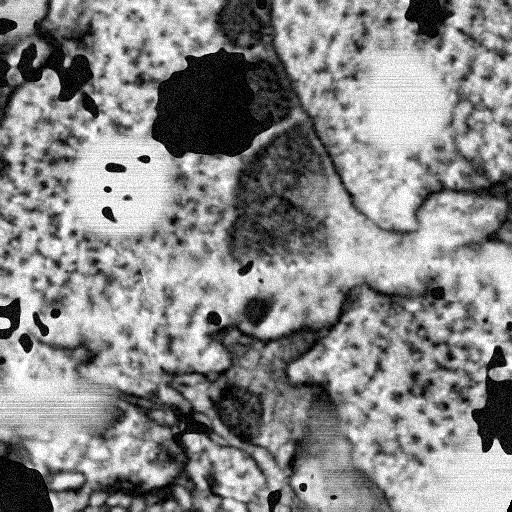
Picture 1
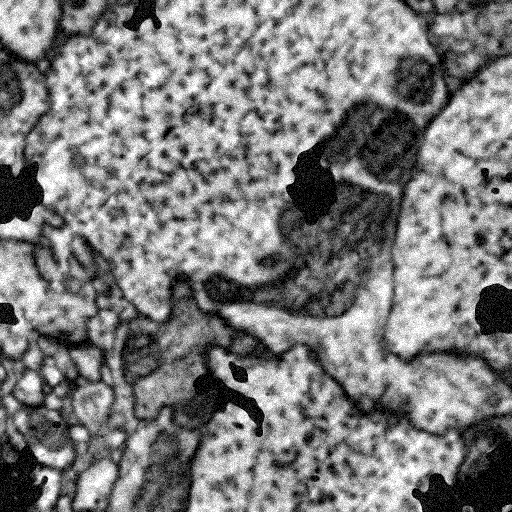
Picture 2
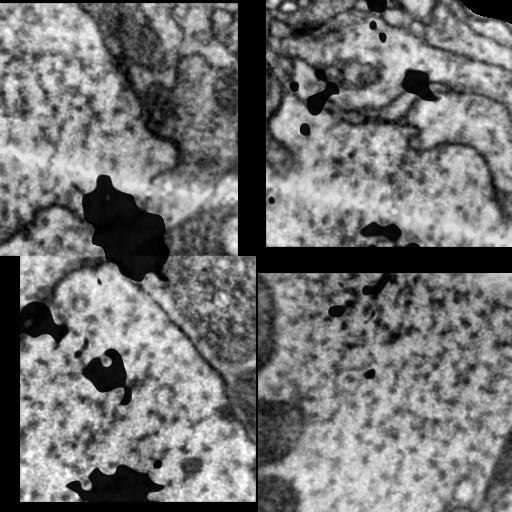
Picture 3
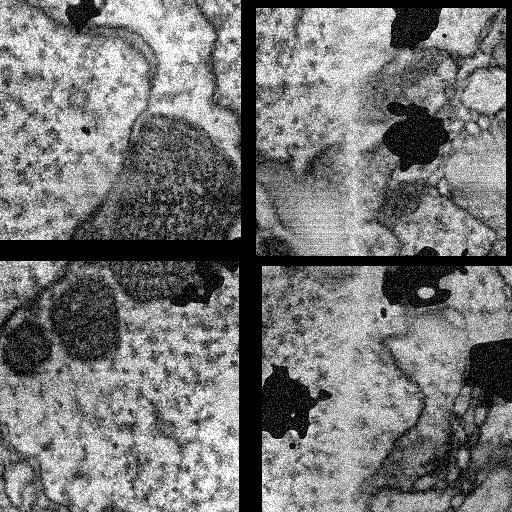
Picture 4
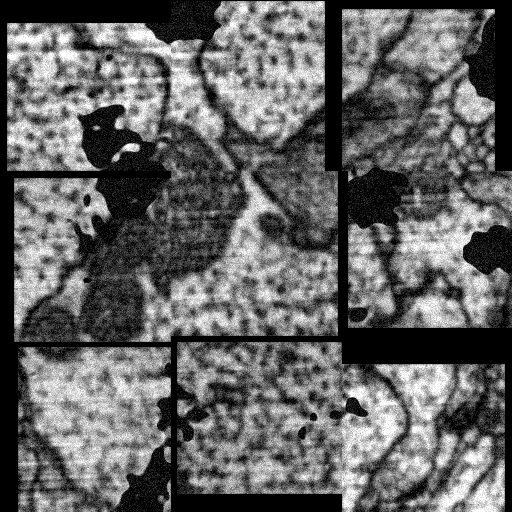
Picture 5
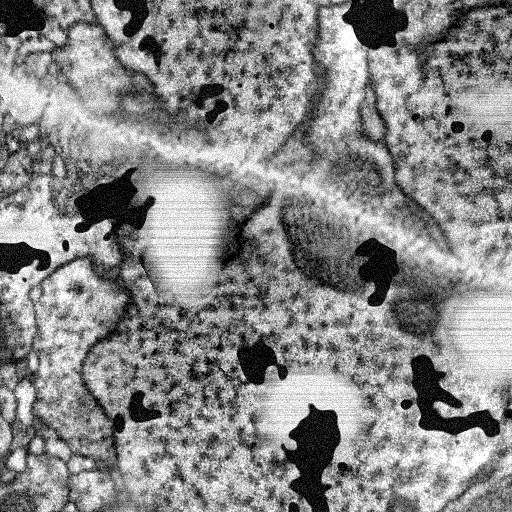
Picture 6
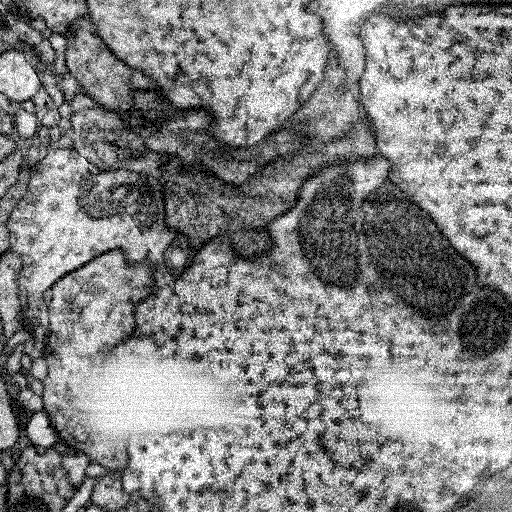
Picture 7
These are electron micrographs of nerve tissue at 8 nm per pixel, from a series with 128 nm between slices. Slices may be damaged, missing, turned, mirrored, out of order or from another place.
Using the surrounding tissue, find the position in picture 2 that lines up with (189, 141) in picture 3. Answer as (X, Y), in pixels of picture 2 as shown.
(211, 351)

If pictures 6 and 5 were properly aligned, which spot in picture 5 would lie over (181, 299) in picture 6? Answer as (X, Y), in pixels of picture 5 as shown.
(329, 282)

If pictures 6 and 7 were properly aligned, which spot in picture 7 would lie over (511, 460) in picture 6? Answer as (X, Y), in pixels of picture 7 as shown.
(511, 465)

